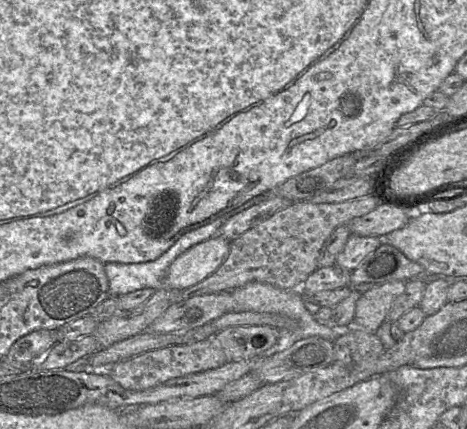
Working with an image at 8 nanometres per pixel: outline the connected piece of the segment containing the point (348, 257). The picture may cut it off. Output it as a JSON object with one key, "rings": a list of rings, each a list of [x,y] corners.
{"rings":[[[349,236],[343,250],[337,255],[336,265],[349,272],[355,270],[366,256],[374,252],[381,244],[383,238],[375,236]]]}

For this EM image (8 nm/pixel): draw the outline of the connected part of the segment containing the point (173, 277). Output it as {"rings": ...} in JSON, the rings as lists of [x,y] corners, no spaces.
{"rings":[[[222,235],[194,245],[171,263],[164,287],[184,290],[199,283],[221,266],[229,252],[230,241]]]}

